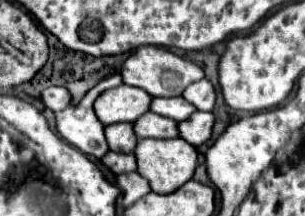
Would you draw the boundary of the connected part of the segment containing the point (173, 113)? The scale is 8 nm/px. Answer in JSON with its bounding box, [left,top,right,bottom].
[152,97,196,121]

